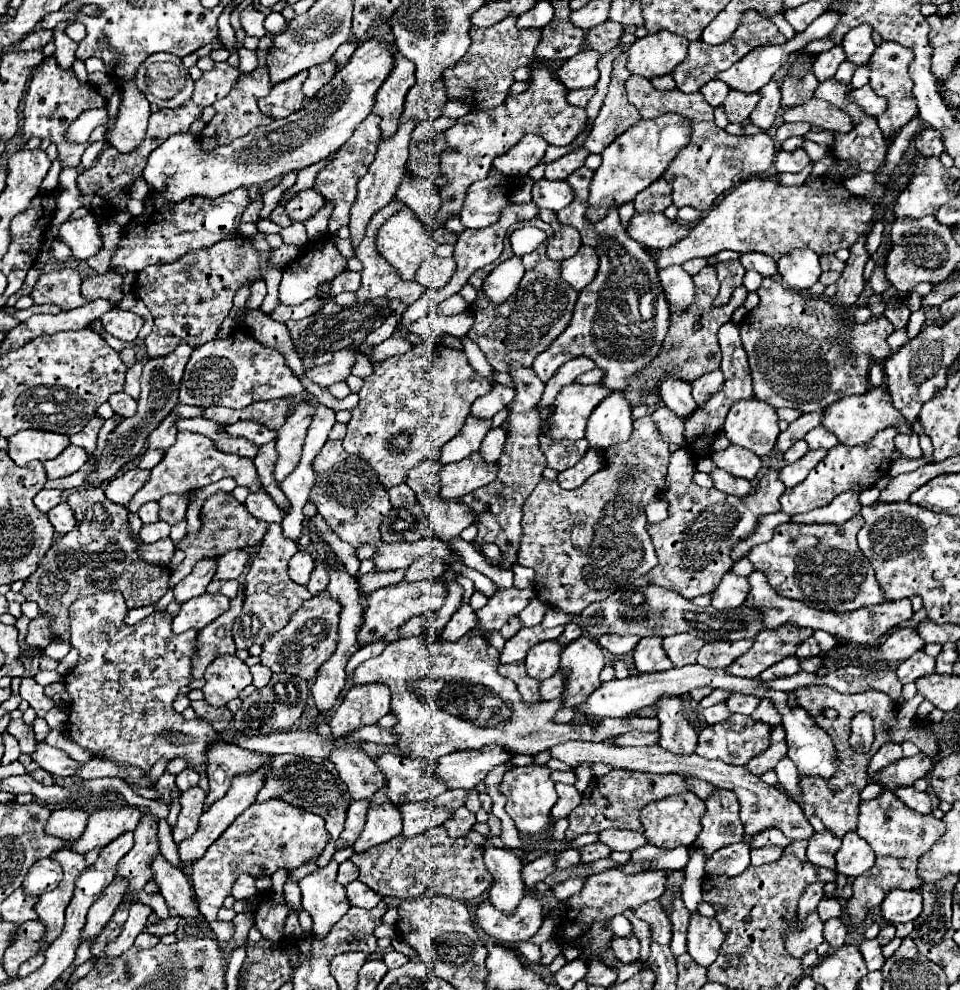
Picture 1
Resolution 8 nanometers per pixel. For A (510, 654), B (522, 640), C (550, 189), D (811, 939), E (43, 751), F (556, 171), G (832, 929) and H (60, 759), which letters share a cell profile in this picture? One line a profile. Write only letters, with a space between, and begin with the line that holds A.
A B
C
D
E H
F
G

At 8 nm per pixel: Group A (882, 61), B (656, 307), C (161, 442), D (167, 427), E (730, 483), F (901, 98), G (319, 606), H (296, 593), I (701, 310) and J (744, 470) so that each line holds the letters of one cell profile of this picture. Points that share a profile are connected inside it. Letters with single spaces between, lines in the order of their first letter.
A F
B
C D
E
G
H
I
J

